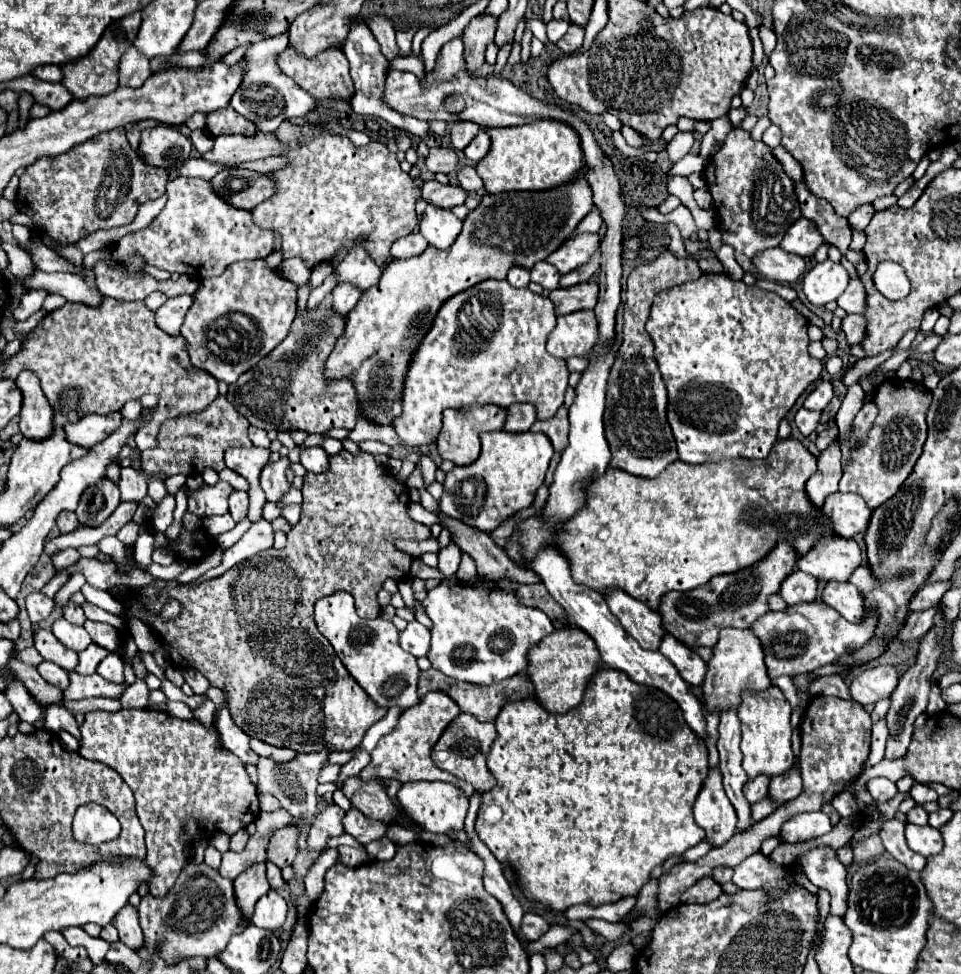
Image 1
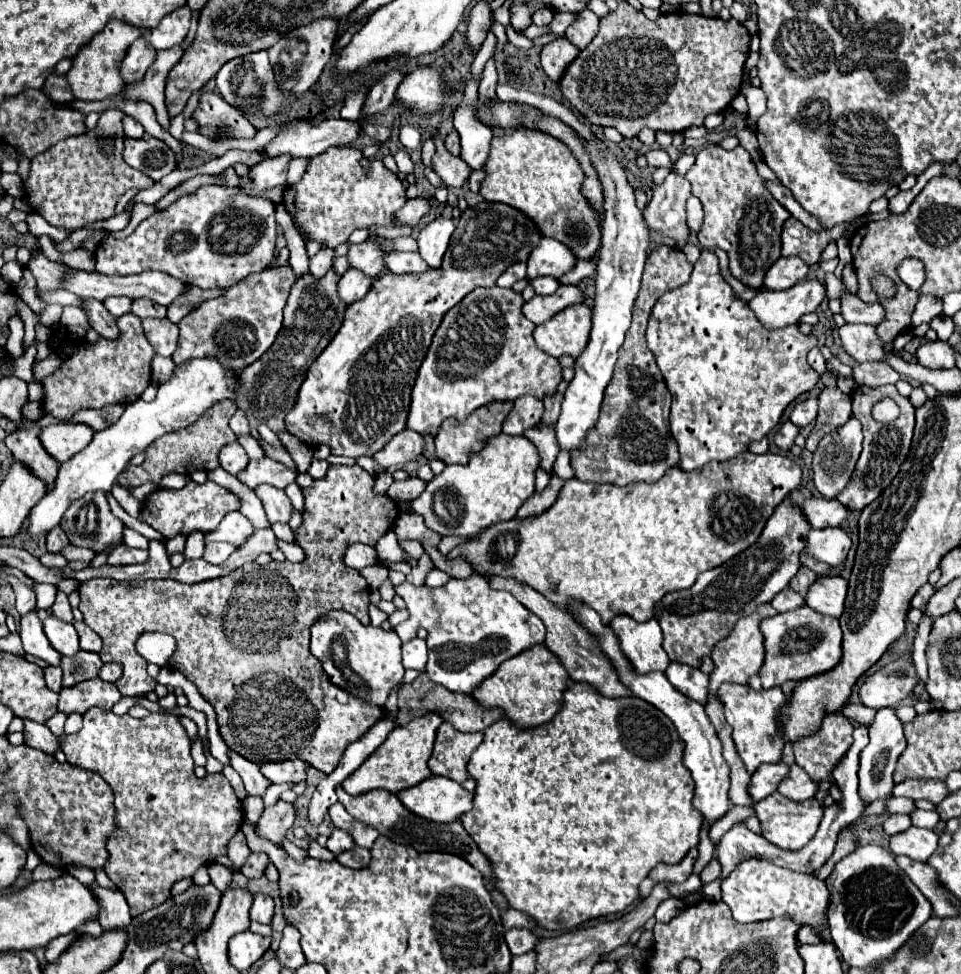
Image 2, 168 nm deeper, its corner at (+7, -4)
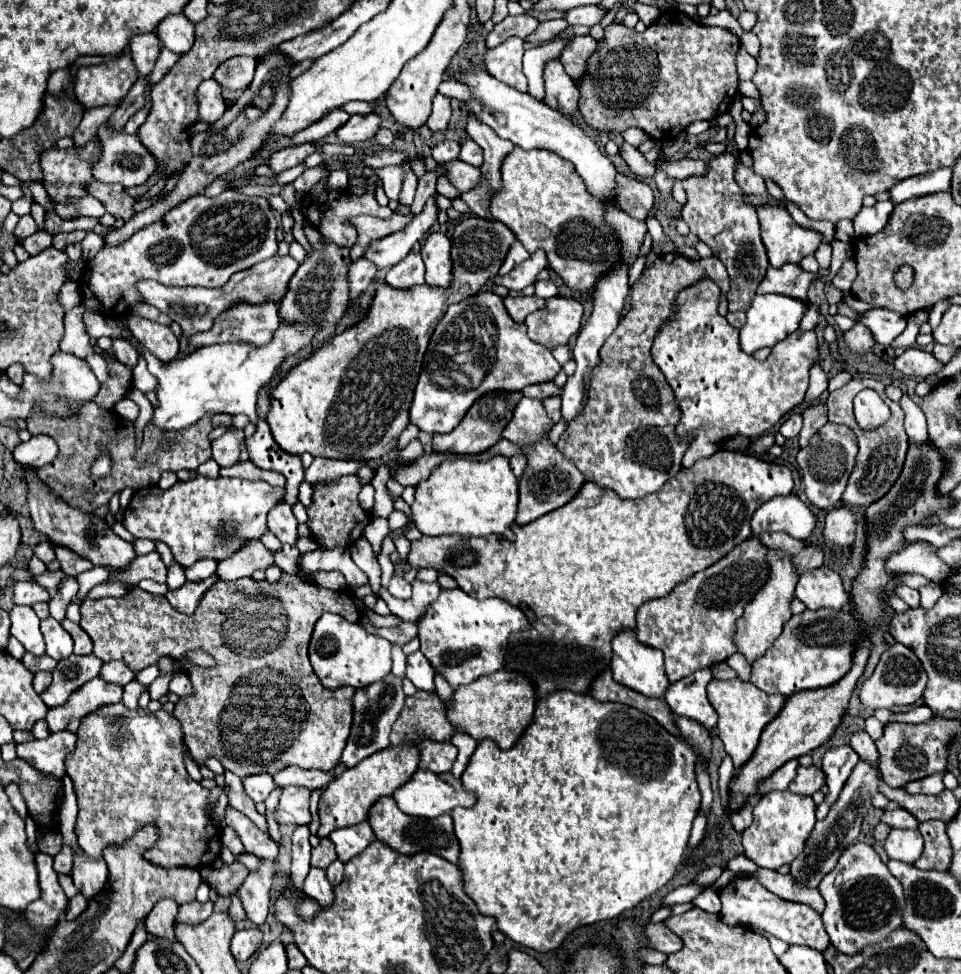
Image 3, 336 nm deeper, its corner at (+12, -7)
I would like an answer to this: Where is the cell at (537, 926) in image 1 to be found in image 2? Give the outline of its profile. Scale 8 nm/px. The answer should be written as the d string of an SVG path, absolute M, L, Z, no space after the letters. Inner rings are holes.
M507 930L505 940L507 940L507 946L513 952L513 956L529 952L535 946L533 942L537 942L537 938L529 930Z

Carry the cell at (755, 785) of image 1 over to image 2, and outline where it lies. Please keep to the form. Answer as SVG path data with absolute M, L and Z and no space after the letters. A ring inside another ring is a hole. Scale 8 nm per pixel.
M783 760L777 762L777 766L759 766L751 776L751 784L749 784L749 794L753 802L759 802L769 794L773 794L777 786L783 782L785 774L789 774L789 766Z

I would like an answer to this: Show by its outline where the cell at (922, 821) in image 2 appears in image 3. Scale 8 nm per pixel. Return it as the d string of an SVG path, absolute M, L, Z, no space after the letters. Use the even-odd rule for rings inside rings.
M906 809L886 811L882 821L888 823L890 827L898 827L898 829L918 829L918 819L912 813L908 813Z

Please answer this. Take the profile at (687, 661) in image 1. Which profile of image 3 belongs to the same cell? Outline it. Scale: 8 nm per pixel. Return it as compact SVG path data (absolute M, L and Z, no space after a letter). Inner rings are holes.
M700 669L680 681L670 683L664 699L670 705L672 713L694 717L702 721L706 729L712 731L716 727L716 711L712 709L706 697L706 687L710 681L712 681L710 669Z

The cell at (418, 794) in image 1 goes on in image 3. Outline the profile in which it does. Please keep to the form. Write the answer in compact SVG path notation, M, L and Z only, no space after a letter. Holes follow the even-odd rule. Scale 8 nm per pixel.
M418 769L414 773L414 777L402 785L400 789L396 789L394 793L394 799L398 803L398 807L408 813L408 815L414 815L414 817L426 817L426 819L434 819L438 815L444 815L444 813L450 813L456 805L460 807L472 807L476 797L468 791L464 791L460 779L454 779L452 773L444 773L444 775L436 775L432 771L422 771Z

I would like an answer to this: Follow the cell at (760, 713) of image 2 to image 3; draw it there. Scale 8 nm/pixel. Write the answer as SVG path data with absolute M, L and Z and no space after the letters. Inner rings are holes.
M712 679L708 685L708 701L718 713L718 737L722 739L726 753L732 757L736 771L740 771L744 763L750 761L750 757L754 755L764 727L782 709L784 697L780 697L780 693L768 695L758 687L754 687L752 683L746 683L740 679L728 679L728 681Z

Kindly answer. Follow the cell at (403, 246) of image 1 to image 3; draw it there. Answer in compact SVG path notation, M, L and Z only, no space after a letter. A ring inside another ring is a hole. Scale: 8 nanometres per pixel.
M410 251L398 265L390 267L386 273L386 283L396 289L408 289L412 285L424 283L424 261L420 253Z

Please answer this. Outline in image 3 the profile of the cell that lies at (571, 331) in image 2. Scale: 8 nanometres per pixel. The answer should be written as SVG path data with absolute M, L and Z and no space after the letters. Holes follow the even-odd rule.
M554 297L546 301L546 307L526 317L528 337L548 349L568 345L570 337L580 331L582 305L574 299Z

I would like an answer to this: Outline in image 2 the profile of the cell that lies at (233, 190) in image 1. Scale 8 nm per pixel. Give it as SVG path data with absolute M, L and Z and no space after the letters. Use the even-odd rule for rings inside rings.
M267 158L253 168L255 182L251 178L241 178L241 190L249 196L259 196L265 190L283 186L287 178L287 164L291 158Z

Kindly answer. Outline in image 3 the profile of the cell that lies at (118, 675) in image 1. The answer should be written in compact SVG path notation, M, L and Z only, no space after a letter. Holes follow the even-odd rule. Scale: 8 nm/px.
M108 661L100 669L100 677L114 685L126 685L132 681L132 671L122 661Z

